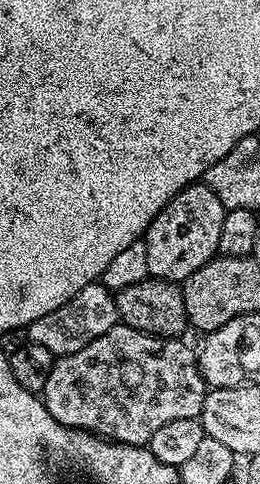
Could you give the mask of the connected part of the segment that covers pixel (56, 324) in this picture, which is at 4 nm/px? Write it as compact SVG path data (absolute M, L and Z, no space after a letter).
M100 281L87 284L87 288L79 288L67 304L55 308L55 312L47 312L47 316L39 316L39 320L27 327L28 341L47 348L55 356L79 352L79 348L87 348L95 336L103 336L112 326L118 325L117 299L114 291L102 286Z

